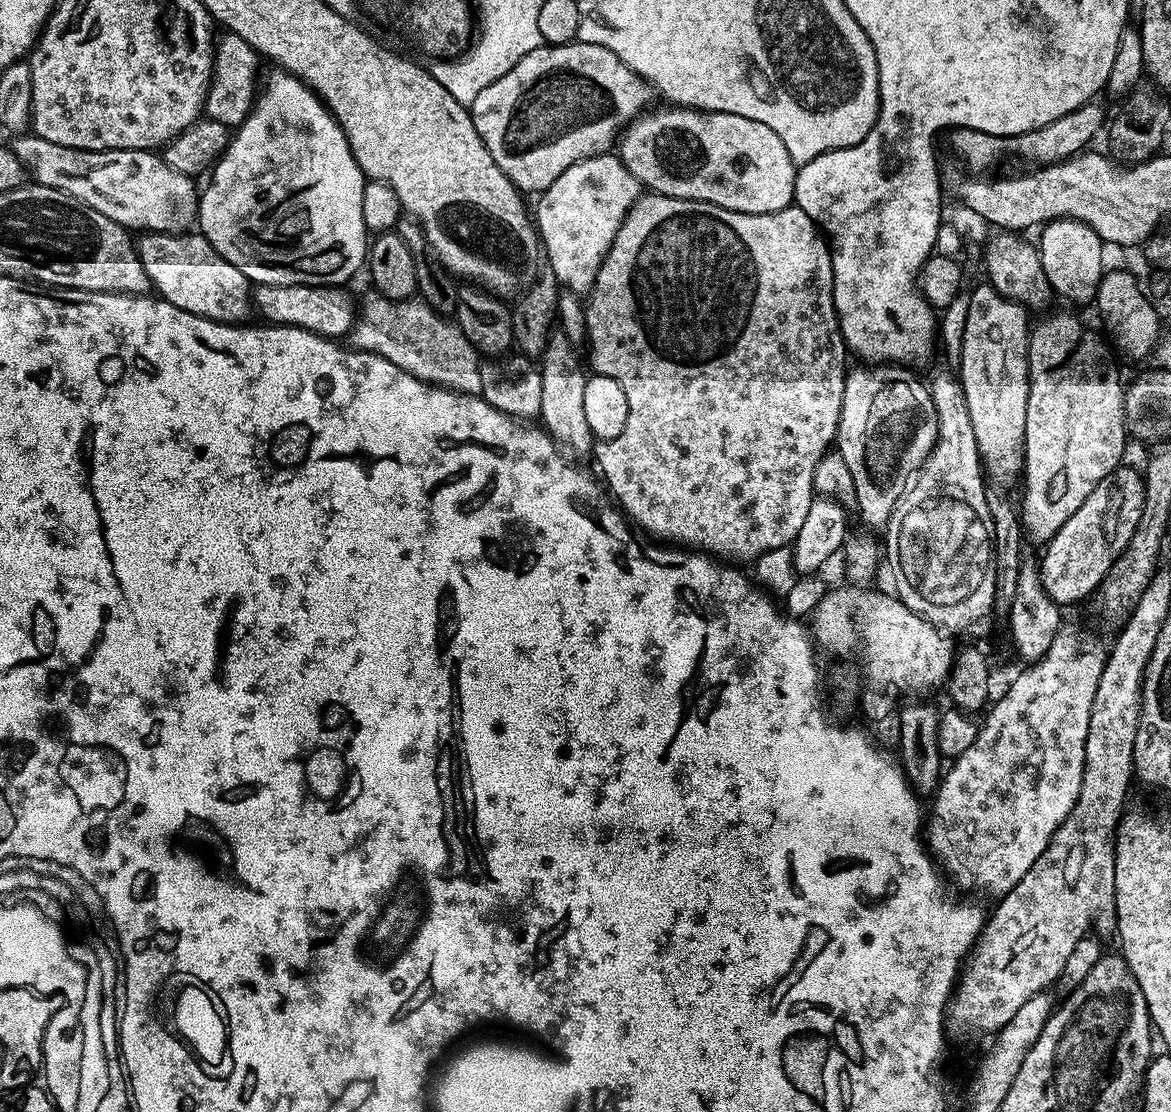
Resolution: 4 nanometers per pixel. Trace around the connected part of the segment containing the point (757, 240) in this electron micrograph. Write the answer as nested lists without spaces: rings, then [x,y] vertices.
[[[642,194],[634,202],[634,206],[628,212],[627,218],[622,222],[622,226],[618,230],[606,254],[606,258],[600,264],[596,281],[592,284],[591,292],[587,293],[586,303],[583,307],[585,326],[587,328],[586,347],[588,346],[589,360],[587,360],[587,363],[590,365],[593,373],[614,378],[614,381],[622,386],[623,393],[626,394],[627,405],[629,406],[626,426],[623,427],[622,434],[619,434],[618,438],[599,441],[594,448],[594,457],[596,456],[596,464],[600,467],[601,472],[599,472],[599,475],[602,477],[611,499],[619,505],[623,515],[641,533],[649,532],[649,534],[644,534],[655,538],[657,541],[667,542],[672,546],[683,546],[685,549],[702,552],[713,558],[719,558],[724,562],[740,562],[736,560],[755,562],[760,556],[766,554],[767,551],[772,551],[778,547],[789,547],[792,541],[795,540],[798,530],[802,530],[802,522],[806,519],[806,514],[810,511],[810,506],[814,499],[815,468],[819,460],[823,458],[825,452],[833,447],[836,439],[836,431],[838,430],[838,418],[842,410],[842,390],[844,389],[844,378],[846,375],[846,367],[844,368],[846,349],[844,339],[840,333],[840,327],[838,326],[838,317],[834,310],[834,298],[832,297],[833,282],[831,247],[820,229],[816,227],[816,223],[800,208],[795,206],[783,208],[774,214],[742,214],[734,210],[726,210],[722,206],[711,204],[710,202],[683,200],[682,198],[661,196],[659,194]]]

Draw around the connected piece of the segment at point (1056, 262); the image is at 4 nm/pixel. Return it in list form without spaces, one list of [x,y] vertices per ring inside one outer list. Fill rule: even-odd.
[[[1051,220],[1039,229],[1038,251],[1042,258],[1042,270],[1050,282],[1053,293],[1076,304],[1091,305],[1096,299],[1100,280],[1106,273],[1104,251],[1106,245],[1090,226],[1077,220]]]

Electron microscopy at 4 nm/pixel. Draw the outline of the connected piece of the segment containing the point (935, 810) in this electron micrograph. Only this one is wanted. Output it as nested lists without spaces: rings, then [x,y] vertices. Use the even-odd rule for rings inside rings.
[[[1061,623],[1056,637],[1050,642],[1050,648],[1046,654],[1038,661],[1029,663],[1025,672],[1020,672],[1008,684],[1008,689],[1000,696],[1000,701],[996,705],[993,703],[987,709],[988,717],[977,727],[974,742],[966,750],[966,754],[955,757],[952,764],[947,765],[946,771],[940,777],[940,785],[936,787],[934,795],[931,797],[932,813],[926,816],[926,847],[934,857],[935,863],[942,869],[943,875],[949,881],[952,880],[960,888],[965,888],[968,892],[985,892],[988,896],[999,898],[1004,896],[1022,878],[1026,878],[1026,870],[1038,862],[1040,855],[1046,850],[1048,843],[1052,841],[1058,826],[1068,817],[1072,807],[1076,804],[1078,794],[1081,790],[1082,774],[1084,773],[1084,750],[1086,748],[1086,734],[1090,728],[1090,714],[1092,713],[1092,703],[1094,694],[1098,690],[1098,682],[1102,678],[1104,663],[1108,661],[1109,649],[1100,640],[1084,640],[1080,633],[1080,628],[1076,624]]]

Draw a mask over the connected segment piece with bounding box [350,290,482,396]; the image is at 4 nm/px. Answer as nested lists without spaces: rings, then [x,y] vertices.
[[[375,290],[369,293],[364,305],[359,305],[356,322],[352,326],[350,344],[353,349],[378,354],[386,358],[386,362],[394,362],[398,370],[406,370],[406,374],[425,380],[427,384],[435,384],[438,388],[464,392],[467,396],[479,393],[482,356],[470,338],[462,334],[459,324],[434,311],[419,298],[391,300]]]

